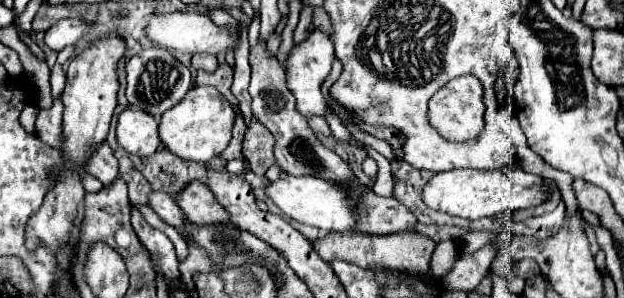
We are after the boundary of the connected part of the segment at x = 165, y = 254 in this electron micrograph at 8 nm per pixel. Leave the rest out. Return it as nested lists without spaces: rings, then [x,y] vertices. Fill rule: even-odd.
[[[132,207],[130,221],[132,221],[132,227],[134,227],[138,239],[150,251],[152,263],[158,265],[158,269],[164,273],[166,281],[176,281],[180,277],[180,273],[178,273],[178,259],[176,259],[172,241],[162,231],[156,231],[152,225],[148,225],[136,207]]]

